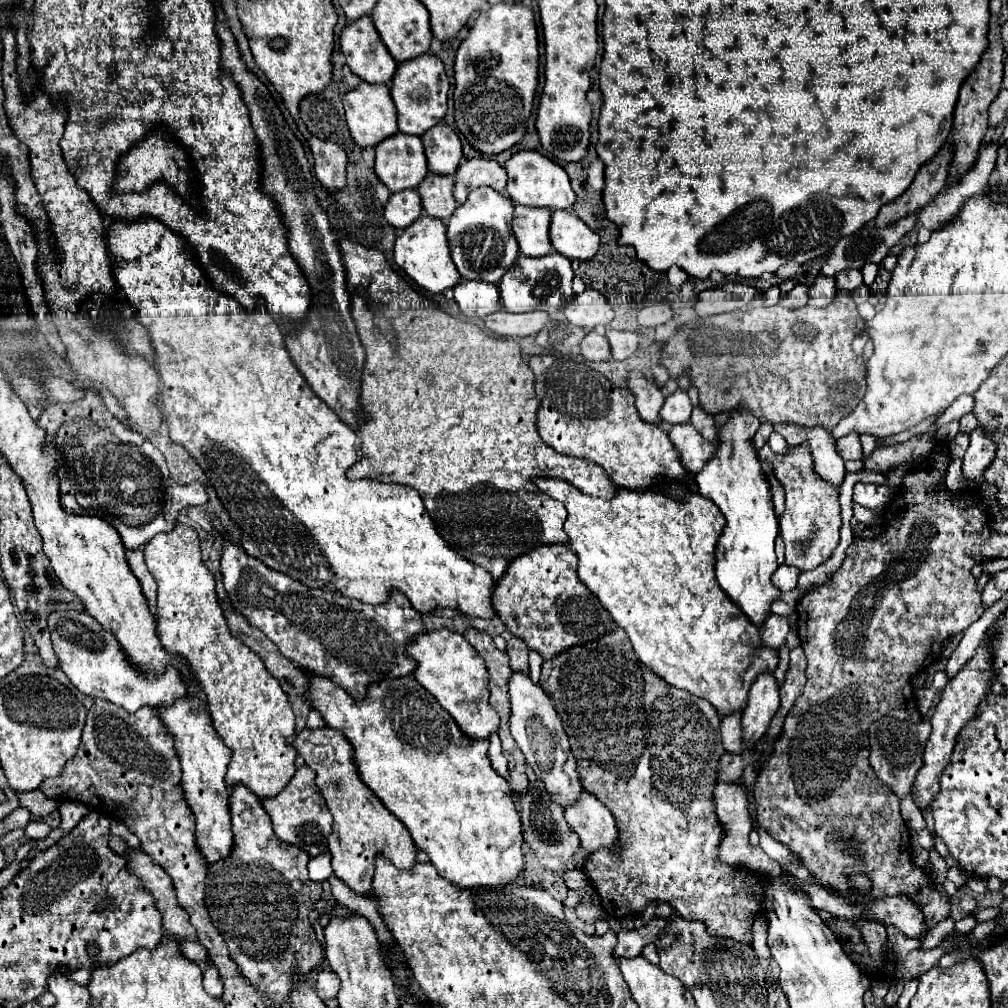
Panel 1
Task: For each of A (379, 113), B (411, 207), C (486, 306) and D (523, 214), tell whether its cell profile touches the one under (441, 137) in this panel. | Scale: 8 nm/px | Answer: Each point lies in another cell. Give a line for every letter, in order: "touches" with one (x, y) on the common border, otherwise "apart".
A: apart
B: apart
C: apart
D: apart

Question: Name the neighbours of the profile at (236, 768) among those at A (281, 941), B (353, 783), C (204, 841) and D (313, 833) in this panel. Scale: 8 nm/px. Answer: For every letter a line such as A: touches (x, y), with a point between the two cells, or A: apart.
A: touches (247, 789)
B: touches (294, 745)
C: touches (216, 734)
D: touches (282, 789)

